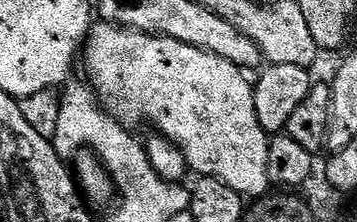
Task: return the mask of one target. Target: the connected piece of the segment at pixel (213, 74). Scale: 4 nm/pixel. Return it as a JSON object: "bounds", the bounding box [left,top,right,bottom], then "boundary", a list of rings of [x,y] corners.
{"bounds":[80,24,268,196],"boundary":[[[109,24],[91,25],[84,38],[85,46],[82,62],[80,58],[80,66],[86,69],[85,81],[109,116],[122,124],[131,122],[138,126],[147,122],[155,126],[158,129],[155,131],[182,154],[187,167],[195,170],[195,175],[214,178],[228,191],[241,196],[258,196],[267,189],[265,159],[268,138],[254,119],[251,83],[242,79],[245,77],[237,66],[206,50],[177,42],[175,38],[139,34]]]}

